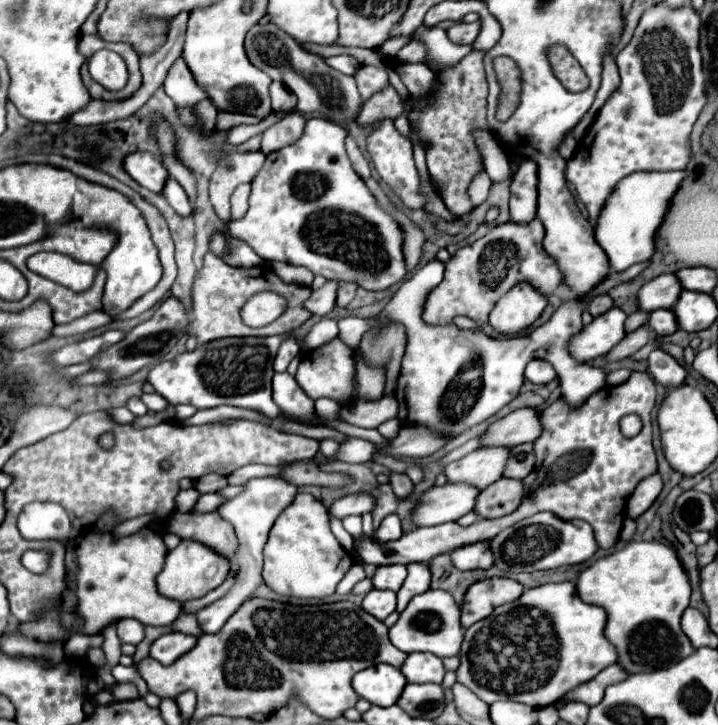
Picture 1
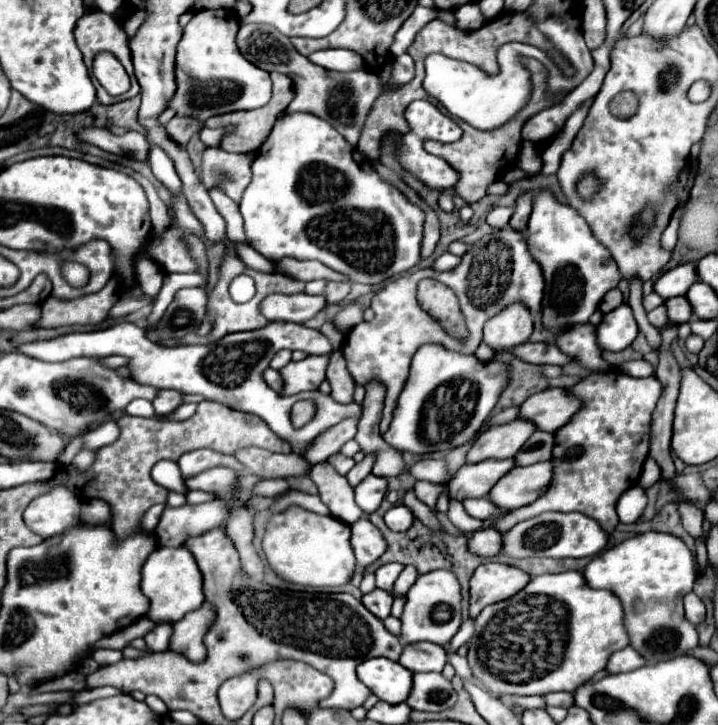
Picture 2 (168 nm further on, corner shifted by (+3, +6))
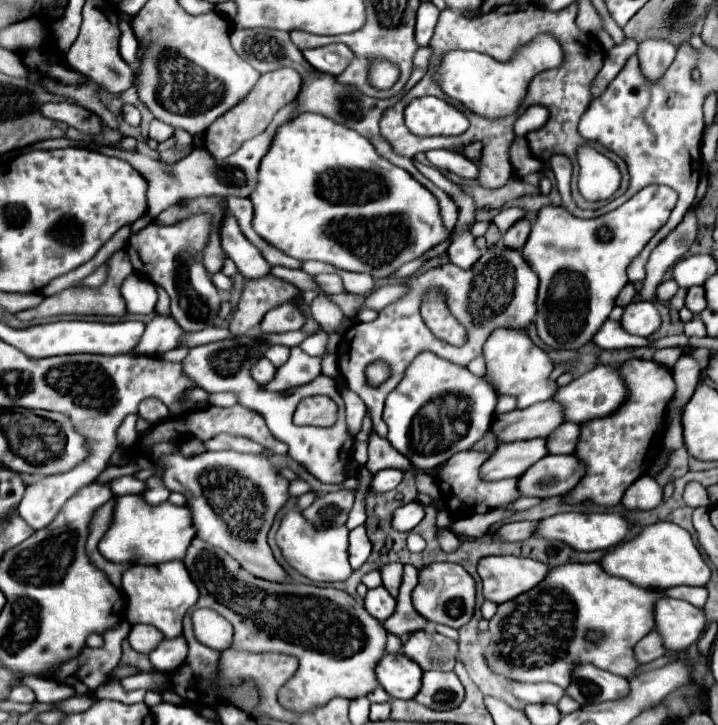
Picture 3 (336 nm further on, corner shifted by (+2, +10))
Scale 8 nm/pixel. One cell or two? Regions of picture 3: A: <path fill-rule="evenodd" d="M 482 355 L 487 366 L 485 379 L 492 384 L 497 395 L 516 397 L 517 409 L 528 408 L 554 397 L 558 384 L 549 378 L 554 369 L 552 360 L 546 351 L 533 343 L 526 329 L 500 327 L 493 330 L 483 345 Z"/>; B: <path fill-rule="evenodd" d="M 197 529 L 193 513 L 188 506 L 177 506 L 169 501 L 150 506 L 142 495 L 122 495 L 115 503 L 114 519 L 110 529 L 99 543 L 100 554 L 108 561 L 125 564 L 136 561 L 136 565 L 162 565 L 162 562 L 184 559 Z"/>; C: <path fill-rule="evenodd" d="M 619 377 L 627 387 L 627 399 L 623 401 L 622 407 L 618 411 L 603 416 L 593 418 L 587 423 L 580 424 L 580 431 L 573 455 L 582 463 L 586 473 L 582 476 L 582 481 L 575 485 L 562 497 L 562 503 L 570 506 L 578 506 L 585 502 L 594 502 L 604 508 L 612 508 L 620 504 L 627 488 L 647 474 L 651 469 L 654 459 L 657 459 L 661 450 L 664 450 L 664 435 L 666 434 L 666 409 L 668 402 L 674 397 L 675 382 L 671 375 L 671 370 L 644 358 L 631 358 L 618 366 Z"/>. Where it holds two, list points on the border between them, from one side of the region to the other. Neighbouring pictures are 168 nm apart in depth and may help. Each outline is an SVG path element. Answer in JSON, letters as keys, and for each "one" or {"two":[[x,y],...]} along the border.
{"A":"one","B":"one","C":"one"}

